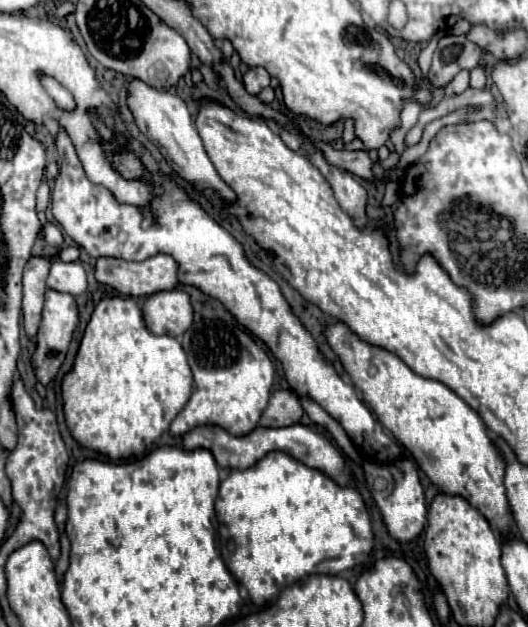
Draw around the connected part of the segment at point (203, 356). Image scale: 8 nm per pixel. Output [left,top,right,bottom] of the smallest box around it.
[170,288,274,436]

